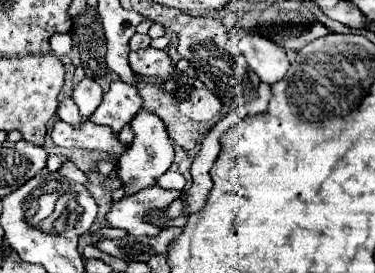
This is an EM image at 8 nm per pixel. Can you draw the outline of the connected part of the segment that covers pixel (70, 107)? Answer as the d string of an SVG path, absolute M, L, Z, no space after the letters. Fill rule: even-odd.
M65 96L65 98L59 100L57 116L63 118L63 122L69 122L71 126L79 126L79 122L83 122L83 118L79 114L79 108L75 106L75 102L73 102L71 96Z

